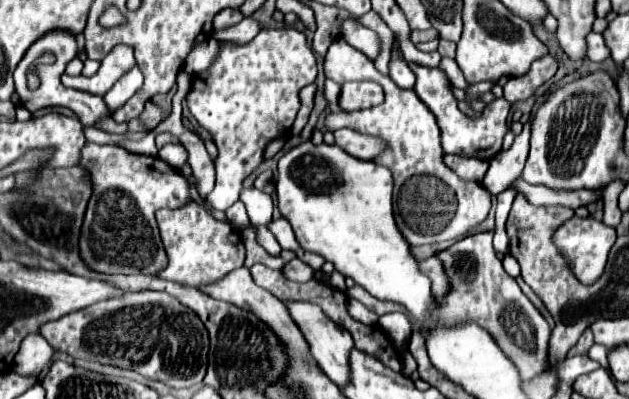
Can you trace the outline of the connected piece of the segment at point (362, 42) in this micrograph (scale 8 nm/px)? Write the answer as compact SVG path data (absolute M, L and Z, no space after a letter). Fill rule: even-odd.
M345 19L345 21L341 23L341 37L343 37L349 45L357 47L361 53L369 55L369 59L375 59L375 57L377 57L377 51L379 51L377 35L375 35L371 29L363 27L359 21L355 21L355 19Z

